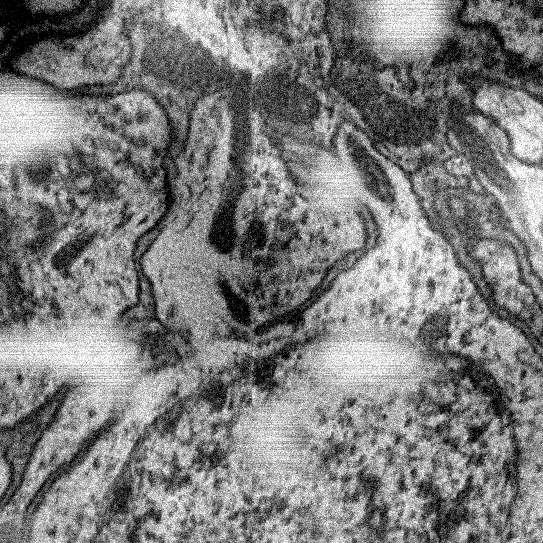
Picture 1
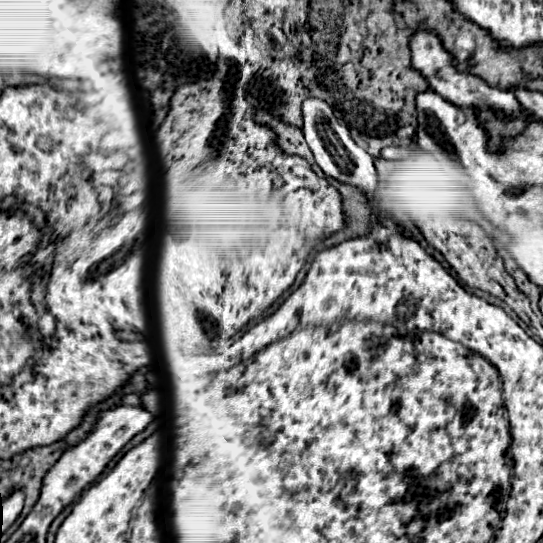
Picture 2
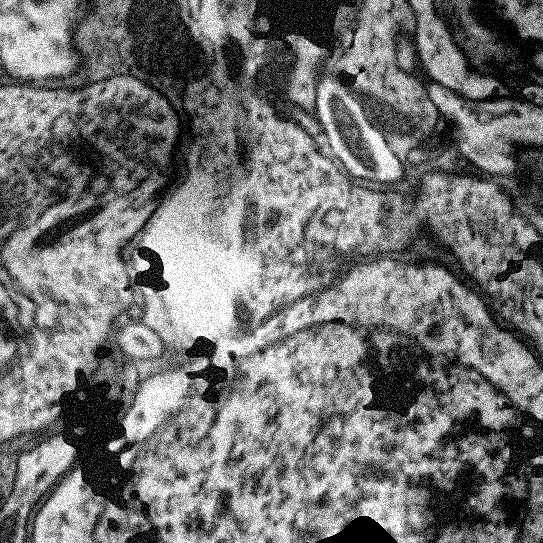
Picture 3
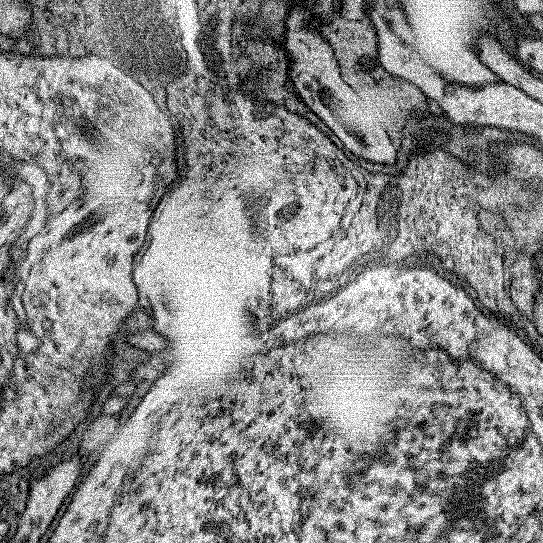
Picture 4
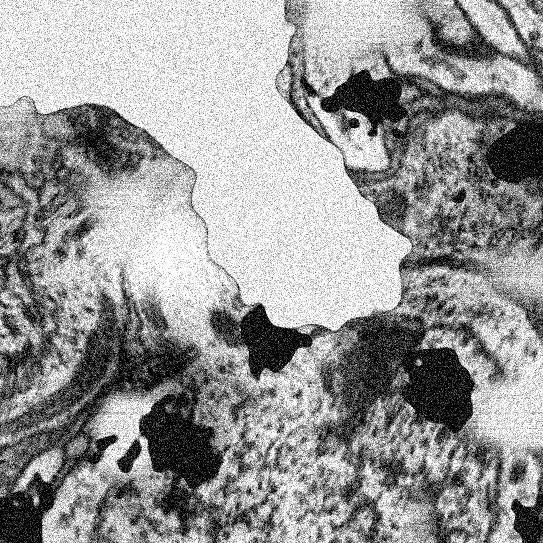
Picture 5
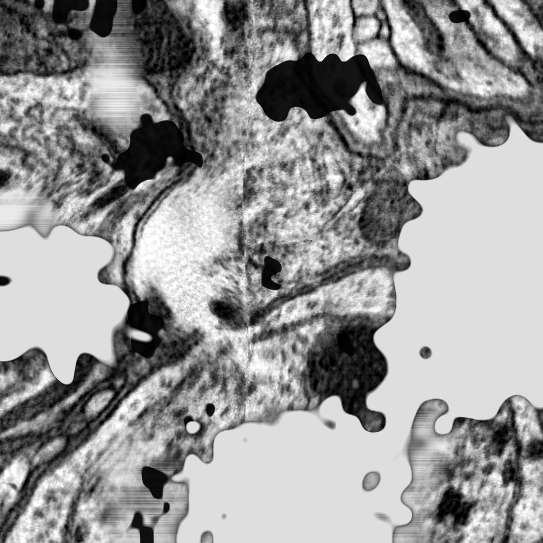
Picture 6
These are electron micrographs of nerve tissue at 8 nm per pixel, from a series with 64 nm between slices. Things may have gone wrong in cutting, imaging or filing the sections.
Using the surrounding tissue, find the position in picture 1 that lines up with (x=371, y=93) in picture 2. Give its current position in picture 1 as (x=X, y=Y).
(x=398, y=92)

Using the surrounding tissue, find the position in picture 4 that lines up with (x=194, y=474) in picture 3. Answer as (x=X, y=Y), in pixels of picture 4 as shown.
(x=209, y=434)

